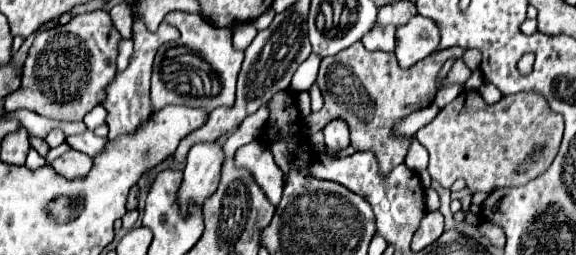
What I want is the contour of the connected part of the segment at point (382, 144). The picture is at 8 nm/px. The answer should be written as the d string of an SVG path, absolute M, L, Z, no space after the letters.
M361 42L349 46L337 56L327 56L319 68L319 88L325 98L325 106L319 112L309 114L303 120L303 128L307 134L315 134L323 130L333 120L343 120L351 132L351 146L355 150L371 150L379 160L379 170L389 174L395 166L399 166L409 150L411 138L399 138L395 134L395 124L409 116L415 110L427 108L435 98L435 78L441 66L449 58L461 58L465 48L449 48L439 54L427 56L415 66L403 70L395 62L393 52L369 52Z

